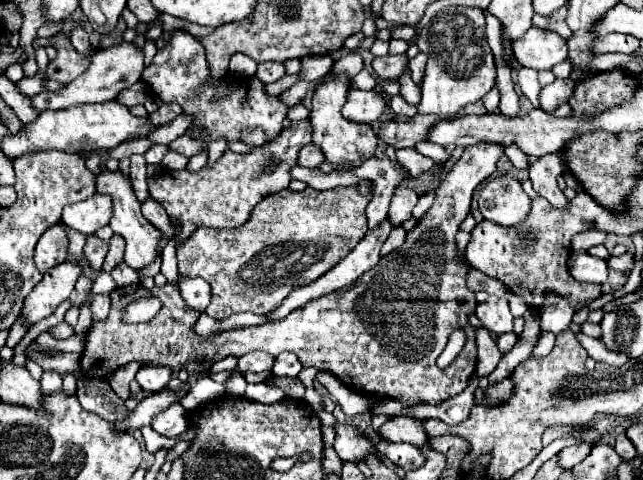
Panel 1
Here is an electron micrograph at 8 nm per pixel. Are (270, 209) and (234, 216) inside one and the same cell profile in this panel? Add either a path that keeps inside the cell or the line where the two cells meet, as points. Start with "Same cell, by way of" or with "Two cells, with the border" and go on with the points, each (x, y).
Two cells, with the border (209, 228), (232, 230), (244, 226), (249, 221), (252, 211), (259, 202), (288, 188)

